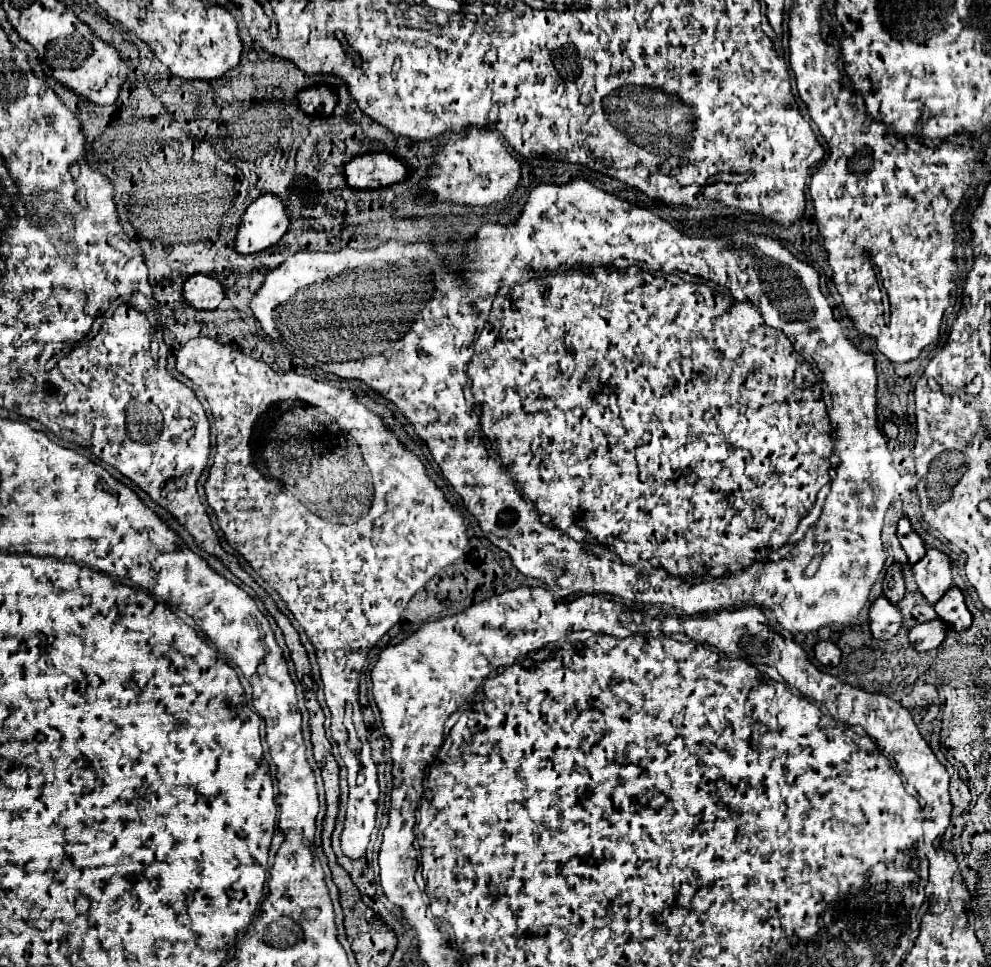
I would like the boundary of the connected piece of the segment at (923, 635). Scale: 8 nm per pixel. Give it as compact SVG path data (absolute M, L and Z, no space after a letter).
M936 618L936 620L930 620L930 622L914 626L908 632L908 638L910 638L910 642L912 642L912 646L916 650L926 652L926 650L936 648L948 634L950 634L950 626L944 620Z

